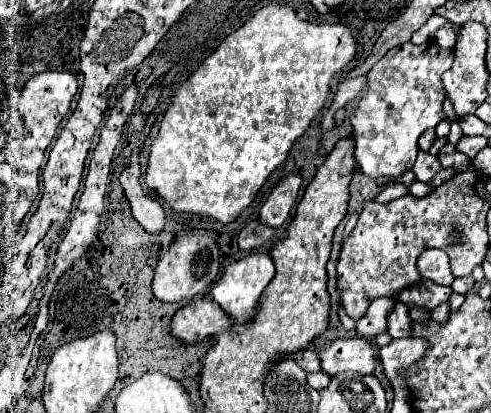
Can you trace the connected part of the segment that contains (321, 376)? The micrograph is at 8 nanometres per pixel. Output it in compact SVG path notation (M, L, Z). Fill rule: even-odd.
M319 371L319 373L307 373L307 383L311 385L311 387L315 387L315 389L321 389L321 387L325 387L327 383L329 383L329 375L325 375L323 371Z

